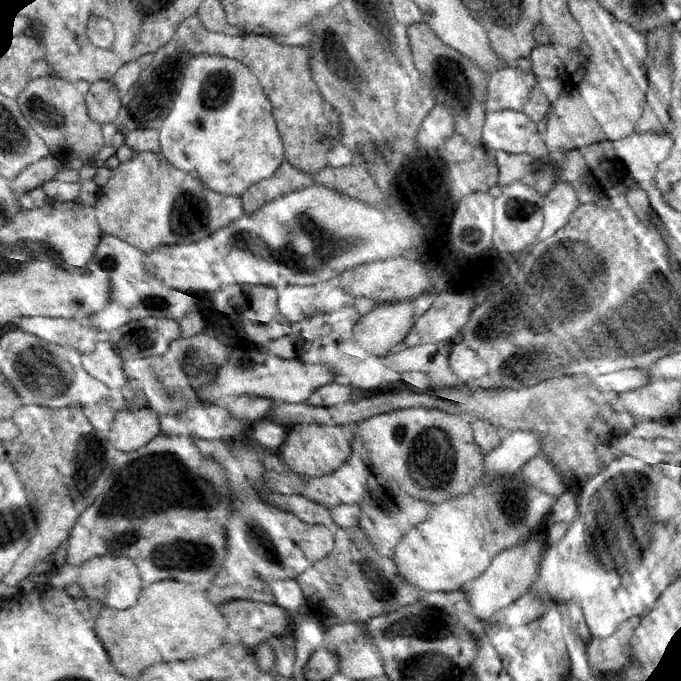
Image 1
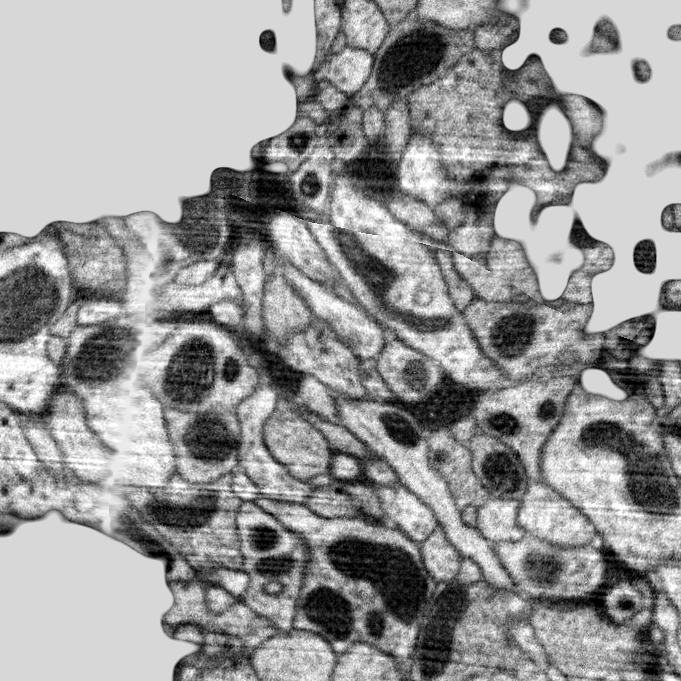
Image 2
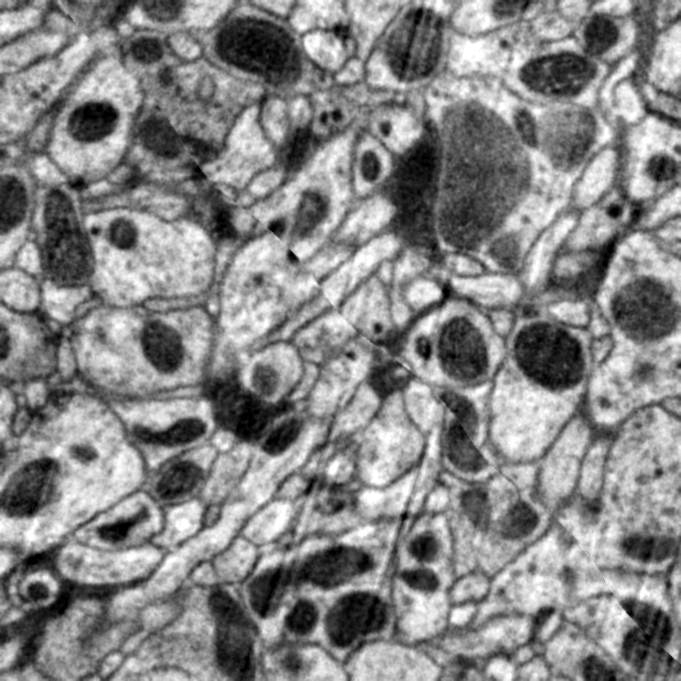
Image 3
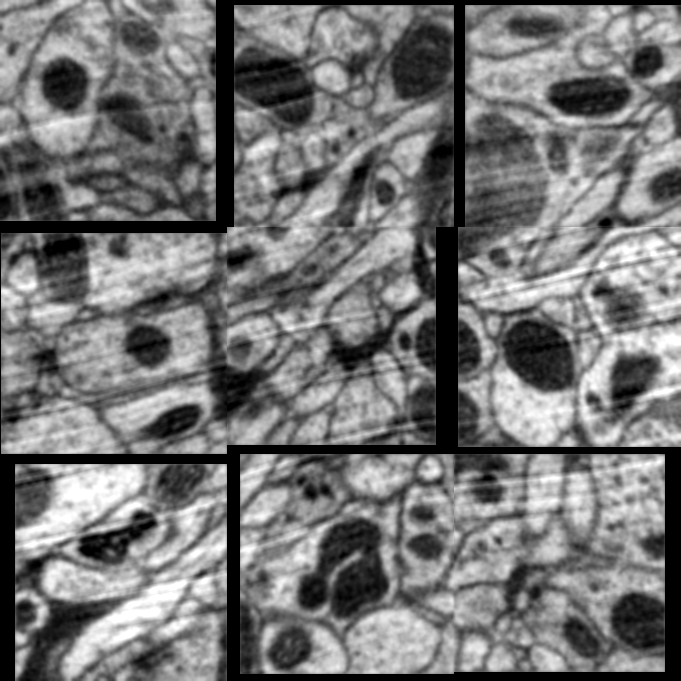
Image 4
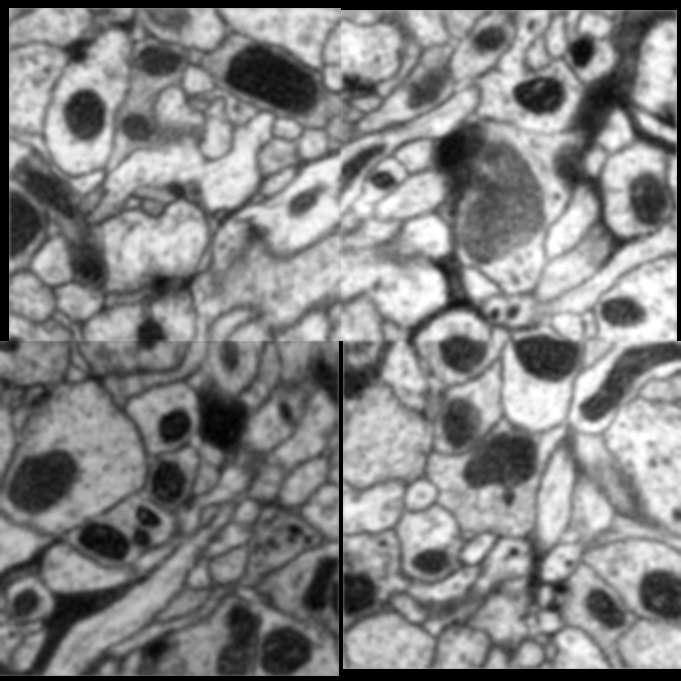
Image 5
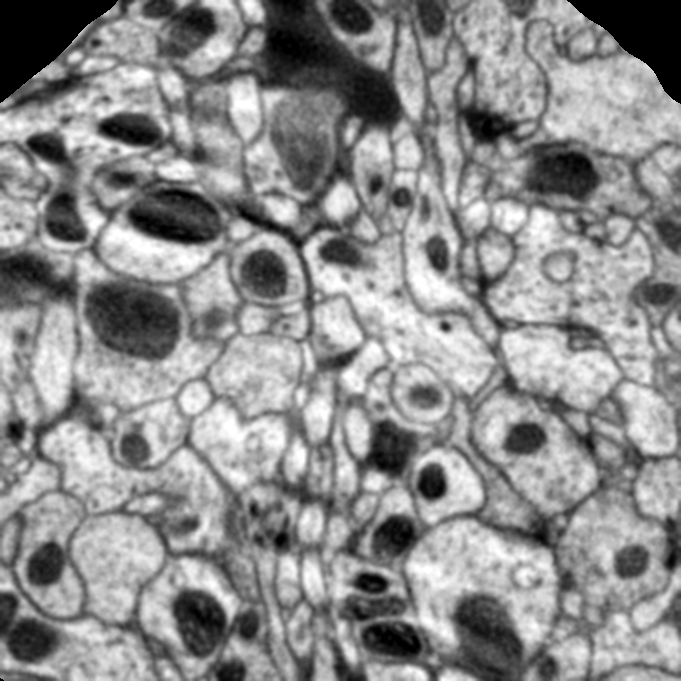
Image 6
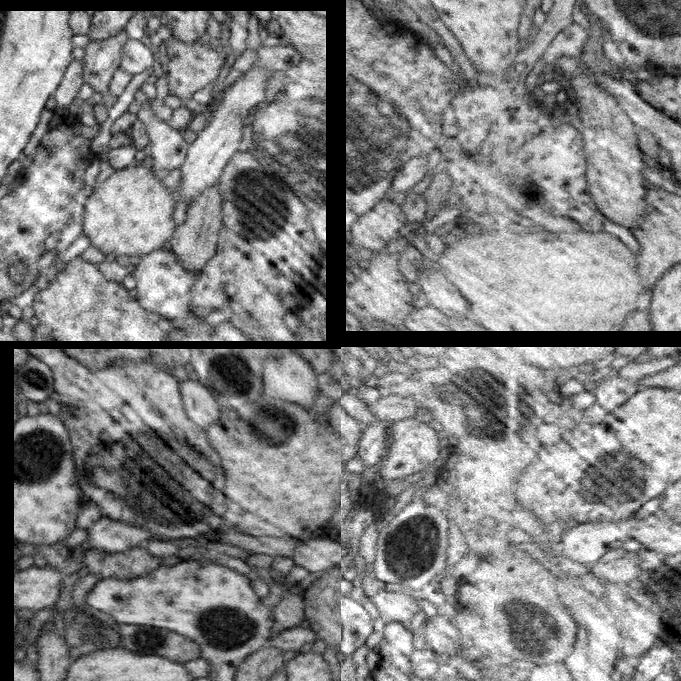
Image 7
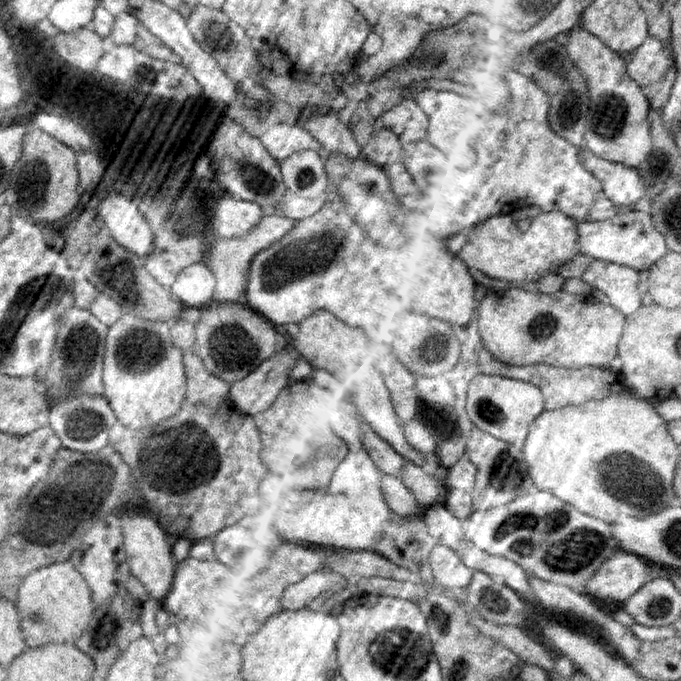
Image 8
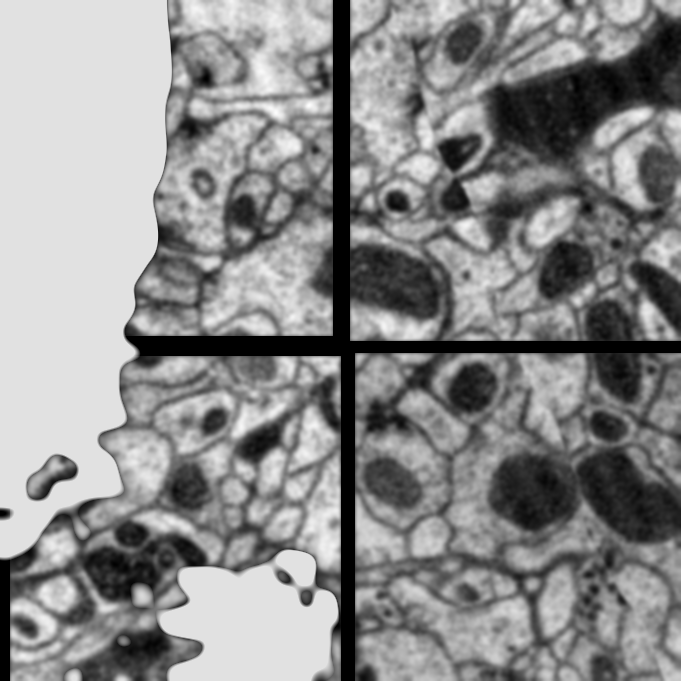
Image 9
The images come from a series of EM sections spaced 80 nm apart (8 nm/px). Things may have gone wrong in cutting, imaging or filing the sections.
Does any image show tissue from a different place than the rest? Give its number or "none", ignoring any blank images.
7

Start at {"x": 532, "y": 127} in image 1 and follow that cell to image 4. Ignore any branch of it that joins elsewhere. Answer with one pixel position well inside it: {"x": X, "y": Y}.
{"x": 332, "y": 77}

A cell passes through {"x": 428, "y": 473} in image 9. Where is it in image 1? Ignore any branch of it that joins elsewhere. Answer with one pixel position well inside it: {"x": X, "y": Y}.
{"x": 307, "y": 450}

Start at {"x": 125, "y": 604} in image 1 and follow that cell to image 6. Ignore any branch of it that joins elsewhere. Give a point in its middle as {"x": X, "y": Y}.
{"x": 188, "y": 610}

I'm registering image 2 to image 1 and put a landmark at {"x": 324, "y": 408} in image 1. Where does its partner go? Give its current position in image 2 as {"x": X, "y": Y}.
{"x": 306, "y": 405}

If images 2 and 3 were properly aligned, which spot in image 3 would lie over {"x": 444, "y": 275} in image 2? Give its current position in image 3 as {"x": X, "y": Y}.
{"x": 225, "y": 280}

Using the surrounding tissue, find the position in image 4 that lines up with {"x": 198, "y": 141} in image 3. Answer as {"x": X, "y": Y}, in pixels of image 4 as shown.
{"x": 200, "y": 154}

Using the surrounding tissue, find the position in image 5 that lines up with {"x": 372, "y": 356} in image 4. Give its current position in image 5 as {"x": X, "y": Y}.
{"x": 391, "y": 364}

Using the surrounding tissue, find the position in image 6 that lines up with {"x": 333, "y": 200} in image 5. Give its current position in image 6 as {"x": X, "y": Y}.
{"x": 419, "y": 253}

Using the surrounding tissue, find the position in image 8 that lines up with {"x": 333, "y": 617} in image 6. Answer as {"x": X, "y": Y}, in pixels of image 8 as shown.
{"x": 512, "y": 565}

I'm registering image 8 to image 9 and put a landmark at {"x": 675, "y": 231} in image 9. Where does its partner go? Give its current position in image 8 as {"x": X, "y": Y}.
{"x": 14, "y": 245}

